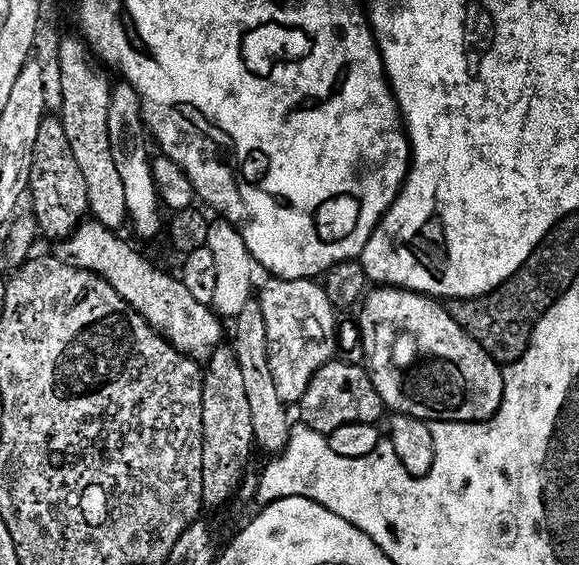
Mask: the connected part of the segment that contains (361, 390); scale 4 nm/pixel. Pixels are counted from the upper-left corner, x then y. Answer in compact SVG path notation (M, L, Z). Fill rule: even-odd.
M331 360L318 369L314 379L310 381L308 392L304 392L300 409L301 425L327 436L336 432L336 428L344 428L344 424L372 426L381 423L382 414L384 415L380 392L376 392L372 384L369 369L361 365L353 366L343 360Z

